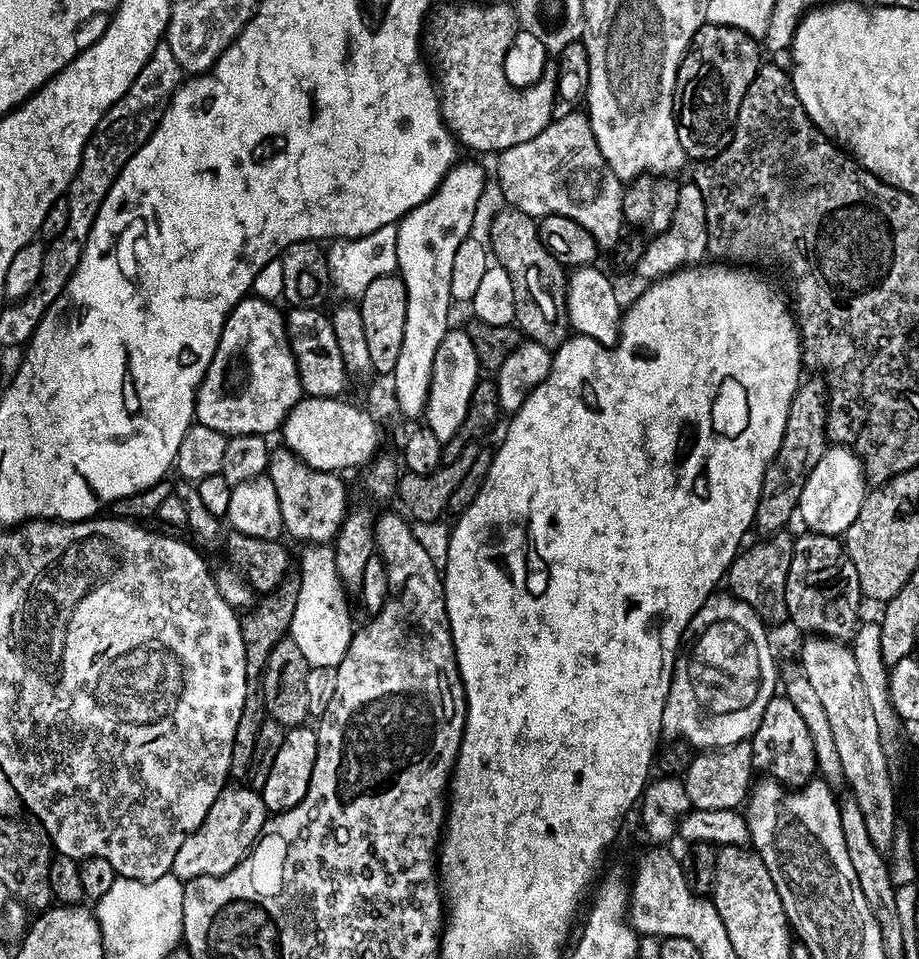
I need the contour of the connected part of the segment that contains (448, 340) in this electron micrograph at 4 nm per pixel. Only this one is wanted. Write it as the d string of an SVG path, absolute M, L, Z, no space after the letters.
M453 327L442 338L442 346L438 346L438 354L434 356L428 407L424 409L422 417L423 423L430 430L434 430L438 439L451 442L460 436L460 427L462 422L466 422L466 414L470 410L470 398L474 394L474 386L481 376L482 369L470 334L463 327Z

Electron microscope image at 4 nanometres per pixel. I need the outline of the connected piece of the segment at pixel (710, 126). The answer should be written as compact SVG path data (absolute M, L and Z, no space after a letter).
M705 23L692 39L692 47L680 64L678 87L678 142L682 142L685 157L692 162L712 160L732 141L738 110L752 81L753 65L748 65L744 51L750 37L737 28Z

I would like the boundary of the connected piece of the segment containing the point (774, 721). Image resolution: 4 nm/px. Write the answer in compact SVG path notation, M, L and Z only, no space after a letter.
M784 694L773 696L762 714L762 722L751 738L752 766L757 773L767 774L779 784L795 790L817 775L814 742L794 703Z

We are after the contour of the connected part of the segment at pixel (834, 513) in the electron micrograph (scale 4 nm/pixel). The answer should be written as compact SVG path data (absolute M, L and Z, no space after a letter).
M829 447L811 474L804 479L804 489L798 505L798 520L800 516L807 531L843 537L854 518L858 518L858 510L862 510L865 495L866 481L860 457L849 447Z

